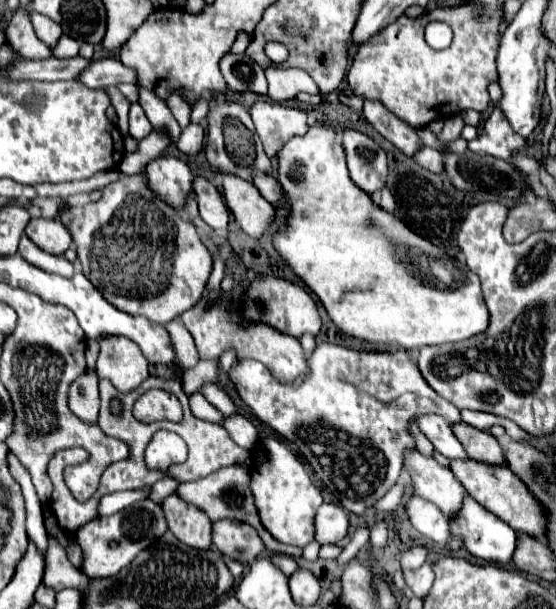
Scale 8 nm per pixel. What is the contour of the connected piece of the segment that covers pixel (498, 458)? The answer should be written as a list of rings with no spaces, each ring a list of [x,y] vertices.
[[[456,423],[456,425],[452,425],[452,429],[454,429],[456,437],[460,439],[460,443],[464,445],[470,459],[480,461],[480,463],[488,463],[488,465],[506,463],[504,449],[492,433],[472,429],[470,425],[464,425],[464,423]]]

